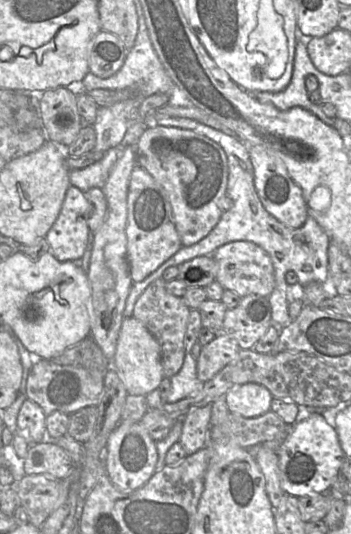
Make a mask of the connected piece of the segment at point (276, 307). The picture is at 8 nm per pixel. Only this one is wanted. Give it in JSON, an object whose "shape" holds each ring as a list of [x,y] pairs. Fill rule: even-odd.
{"shape":[[[169,117],[156,120],[156,125],[164,127],[177,127],[193,130],[203,134],[217,142],[225,151],[228,162],[227,193],[233,200],[233,206],[224,211],[213,230],[202,240],[191,246],[181,248],[168,260],[162,263],[154,272],[141,282],[133,282],[129,295],[126,299],[124,317],[133,316],[136,301],[144,290],[156,279],[161,278],[164,271],[171,266],[179,266],[182,263],[202,255],[212,255],[220,246],[232,241],[250,241],[267,251],[272,259],[275,288],[270,294],[272,326],[281,330],[292,320],[289,316],[289,303],[287,301],[287,285],[285,274],[294,271],[298,282],[305,286],[310,282],[325,283],[328,279],[328,247],[330,237],[312,217],[308,216],[300,228],[286,226],[272,216],[262,205],[254,184],[254,169],[250,158],[249,147],[234,136],[230,136],[220,130],[214,129],[201,122],[183,117]]]}

